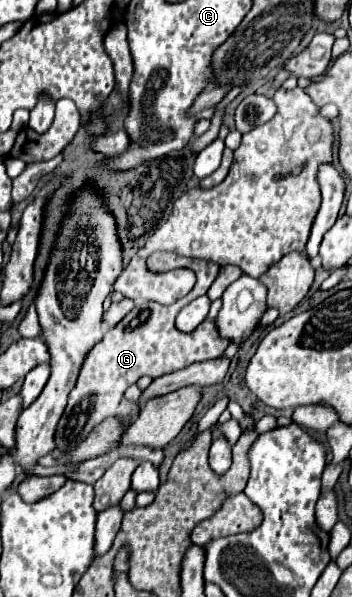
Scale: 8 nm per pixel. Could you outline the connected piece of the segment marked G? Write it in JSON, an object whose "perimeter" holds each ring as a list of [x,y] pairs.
{"perimeter":[[[153,253],[147,260],[147,268],[153,272],[167,272],[170,263],[176,263],[178,268],[190,268],[196,274],[196,284],[188,292],[188,296],[180,298],[178,302],[170,306],[162,306],[158,302],[144,302],[138,304],[128,316],[124,316],[114,328],[110,328],[104,338],[86,354],[84,364],[78,374],[78,382],[74,390],[68,396],[66,410],[58,422],[54,442],[60,452],[72,452],[82,440],[88,438],[88,434],[106,418],[118,418],[126,424],[134,422],[140,414],[140,408],[136,403],[124,402],[124,392],[128,386],[136,384],[138,378],[150,376],[158,378],[164,374],[170,374],[174,370],[186,368],[194,362],[210,360],[222,356],[222,352],[228,348],[230,340],[222,338],[214,320],[204,320],[200,326],[196,326],[192,332],[182,332],[176,328],[176,316],[178,312],[190,304],[200,294],[206,294],[212,280],[218,274],[218,266],[208,260],[194,260],[194,258],[182,258],[174,253]]]}

